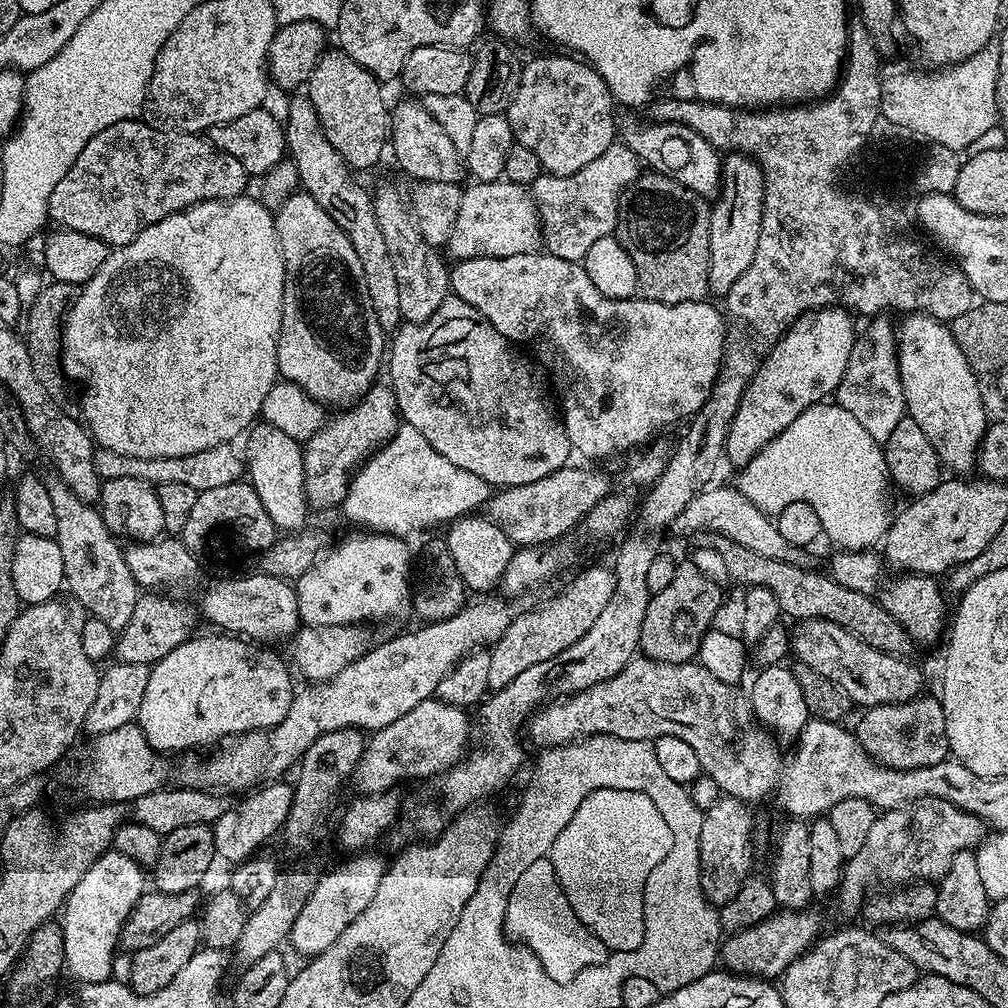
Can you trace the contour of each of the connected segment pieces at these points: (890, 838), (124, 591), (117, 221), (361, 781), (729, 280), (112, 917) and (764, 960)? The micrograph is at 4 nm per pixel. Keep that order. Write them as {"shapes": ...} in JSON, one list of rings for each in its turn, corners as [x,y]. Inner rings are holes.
{"shapes":[[[[915,800],[901,808],[890,808],[877,815],[874,826],[870,826],[870,834],[858,854],[847,857],[844,876],[840,880],[838,897],[840,896],[840,912],[844,916],[852,916],[863,909],[869,899],[871,888],[879,884],[888,886],[907,886],[917,882],[938,882],[950,870],[950,862],[959,852],[971,852],[986,840],[986,825],[974,814],[963,812],[945,800]]],[[[55,474],[45,475],[43,481],[50,496],[50,502],[54,505],[54,514],[57,515],[58,530],[54,538],[62,552],[67,591],[71,591],[69,592],[71,597],[83,605],[89,615],[97,617],[100,622],[105,623],[110,627],[110,630],[114,630],[118,634],[130,622],[140,597],[139,584],[126,564],[124,551],[121,545],[118,546],[119,541],[112,535],[95,505],[82,501],[68,488],[66,482],[60,480],[60,477]]],[[[137,118],[114,122],[114,126],[106,126],[106,130],[94,134],[94,138],[82,146],[82,154],[78,154],[74,166],[66,170],[66,178],[62,178],[62,182],[54,186],[54,194],[50,194],[48,219],[53,225],[72,228],[109,246],[119,246],[129,244],[146,226],[154,226],[154,222],[162,222],[162,218],[170,214],[207,200],[232,200],[245,195],[247,188],[244,187],[250,183],[250,177],[238,158],[230,158],[230,154],[215,148],[203,135],[169,132],[142,121]]],[[[433,698],[426,702],[418,702],[414,710],[402,714],[402,718],[390,722],[390,726],[382,726],[379,730],[367,737],[364,745],[364,753],[356,766],[354,773],[354,785],[356,792],[360,794],[371,794],[374,792],[386,792],[395,789],[395,784],[403,780],[427,781],[429,776],[439,776],[440,773],[448,771],[455,764],[461,763],[466,755],[468,744],[468,732],[470,736],[470,716],[463,707],[448,705],[446,702]]],[[[741,152],[725,155],[722,160],[724,183],[720,185],[720,194],[711,205],[710,218],[710,274],[708,275],[708,291],[714,297],[727,297],[730,286],[746,274],[750,262],[754,262],[754,254],[758,251],[758,234],[762,230],[762,206],[764,205],[764,175],[751,156],[743,156]]],[[[109,850],[82,874],[82,882],[70,890],[62,909],[64,933],[64,966],[67,975],[80,980],[81,985],[97,984],[113,975],[112,959],[118,953],[120,931],[134,910],[138,898],[146,891],[146,872],[126,854]]],[[[777,910],[764,921],[729,935],[721,943],[719,963],[738,977],[759,978],[769,982],[783,976],[792,963],[803,956],[821,935],[820,916],[813,910]]]]}

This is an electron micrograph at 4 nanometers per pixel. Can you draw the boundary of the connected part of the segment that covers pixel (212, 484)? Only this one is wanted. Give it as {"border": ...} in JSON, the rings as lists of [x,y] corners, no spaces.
{"border":[[[219,444],[198,454],[186,454],[182,458],[130,458],[116,454],[114,450],[100,448],[95,453],[97,474],[101,481],[114,478],[142,478],[142,482],[159,486],[166,482],[182,482],[182,486],[194,486],[196,493],[215,490],[218,486],[230,486],[245,475],[245,457],[235,452],[232,444]]]}

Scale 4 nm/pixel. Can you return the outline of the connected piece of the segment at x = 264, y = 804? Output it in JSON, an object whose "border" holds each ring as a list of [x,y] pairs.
{"border":[[[273,782],[249,791],[243,798],[237,799],[240,800],[237,804],[235,801],[229,806],[226,814],[222,814],[222,818],[218,818],[216,823],[211,825],[216,854],[221,861],[223,859],[229,860],[229,865],[235,866],[249,859],[253,854],[259,853],[263,849],[260,847],[275,832],[277,835],[283,829],[292,805],[293,790],[291,783],[284,783]]]}

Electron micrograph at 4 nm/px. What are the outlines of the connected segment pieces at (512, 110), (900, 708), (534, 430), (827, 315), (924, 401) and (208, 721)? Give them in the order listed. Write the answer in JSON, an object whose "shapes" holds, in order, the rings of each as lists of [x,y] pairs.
{"shapes":[[[[560,54],[564,56],[536,56],[529,64],[525,63],[520,70],[520,81],[517,84],[517,90],[510,101],[506,115],[510,122],[510,130],[512,131],[513,141],[522,146],[526,146],[526,150],[530,150],[538,157],[541,169],[550,176],[569,176],[578,170],[582,170],[582,166],[586,166],[590,162],[594,162],[594,158],[598,158],[598,154],[602,154],[602,150],[606,150],[617,139],[618,128],[616,132],[616,111],[617,105],[614,103],[610,90],[606,86],[606,82],[596,73],[596,69],[583,59],[577,58],[572,54]]],[[[921,694],[900,704],[865,708],[862,715],[864,717],[854,727],[854,735],[877,764],[885,764],[894,770],[914,770],[949,759],[946,714],[944,705],[935,695]]],[[[448,294],[438,306],[438,310],[434,310],[434,314],[426,322],[421,324],[401,323],[391,337],[390,351],[386,356],[386,372],[392,375],[390,387],[396,392],[399,415],[402,417],[403,423],[418,430],[418,434],[422,434],[422,438],[426,438],[426,442],[430,442],[430,446],[434,446],[434,450],[438,450],[438,454],[442,454],[442,458],[450,458],[450,462],[454,462],[454,466],[462,466],[462,470],[470,470],[470,474],[478,474],[478,478],[482,478],[487,484],[491,484],[497,489],[522,486],[526,482],[538,482],[538,478],[546,478],[546,474],[554,474],[554,470],[565,467],[569,463],[568,455],[573,455],[574,452],[564,429],[561,413],[554,403],[553,393],[546,383],[545,373],[536,372],[537,365],[527,355],[525,355],[526,357],[519,356],[515,351],[519,352],[505,336],[498,334],[498,330],[494,330],[494,326],[490,326],[490,322],[485,316],[478,314],[478,310],[474,310],[474,306],[470,306],[470,302],[462,302],[462,298]]],[[[839,306],[817,308],[814,312],[800,316],[785,330],[783,336],[769,347],[772,349],[765,356],[763,353],[754,378],[746,386],[744,397],[741,398],[738,410],[728,426],[723,459],[727,463],[729,460],[734,466],[733,469],[745,468],[750,458],[754,458],[754,454],[758,454],[762,446],[766,446],[774,437],[782,434],[782,430],[786,430],[786,426],[790,426],[790,422],[794,422],[798,414],[802,414],[810,406],[827,401],[835,393],[843,375],[846,374],[850,352],[854,349],[858,335],[858,327],[856,328],[852,319],[853,313]]],[[[908,314],[903,319],[898,324],[896,350],[907,419],[922,426],[945,469],[953,468],[956,474],[971,473],[968,471],[977,467],[980,443],[990,423],[980,397],[981,381],[945,321],[919,314]]],[[[231,634],[215,635],[197,635],[195,638],[190,638],[182,642],[182,646],[170,650],[166,658],[151,665],[138,723],[155,752],[184,754],[189,750],[200,750],[196,748],[204,748],[207,744],[216,746],[229,738],[241,736],[243,732],[258,732],[261,728],[273,728],[278,726],[278,722],[282,722],[282,718],[286,718],[290,699],[289,665],[287,663],[284,665],[268,649],[271,647],[261,646],[247,638]]]]}

